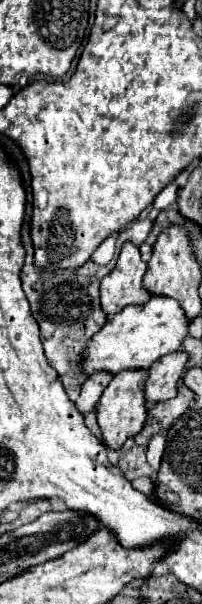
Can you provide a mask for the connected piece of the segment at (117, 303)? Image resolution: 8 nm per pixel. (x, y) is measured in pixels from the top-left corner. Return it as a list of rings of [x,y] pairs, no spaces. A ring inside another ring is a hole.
[[[124,242],[114,270],[106,274],[100,284],[102,308],[108,316],[118,314],[124,306],[144,304],[150,300],[150,292],[142,284],[144,272],[146,262],[142,260],[138,246]]]

